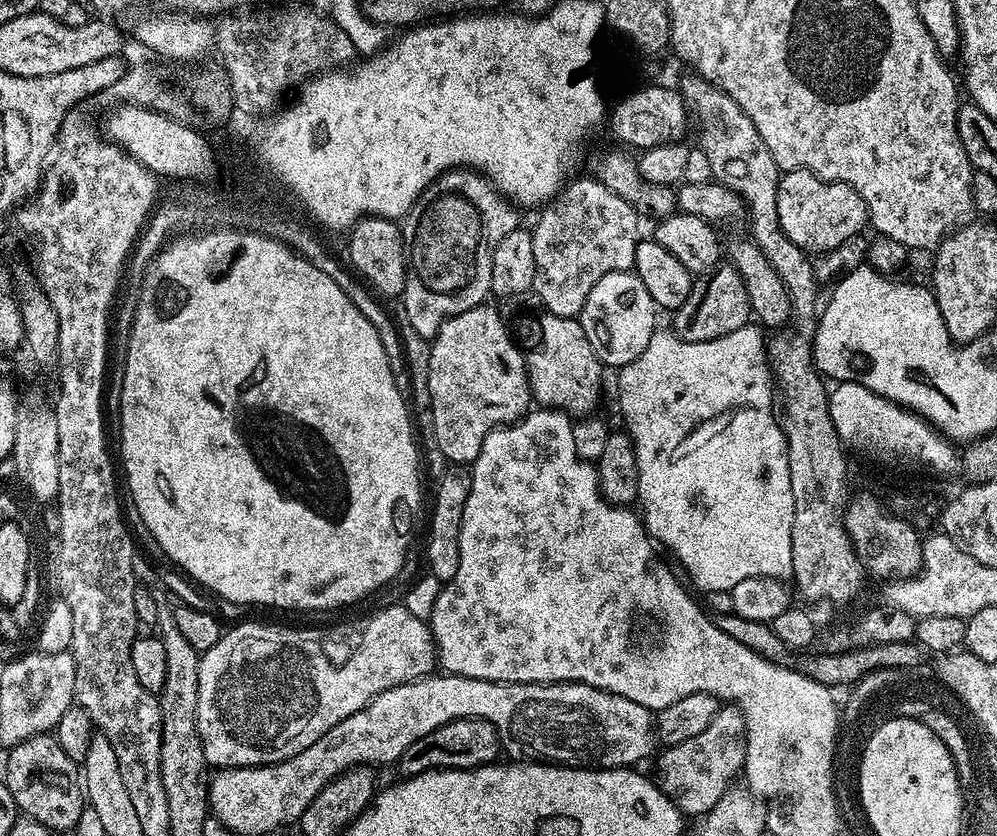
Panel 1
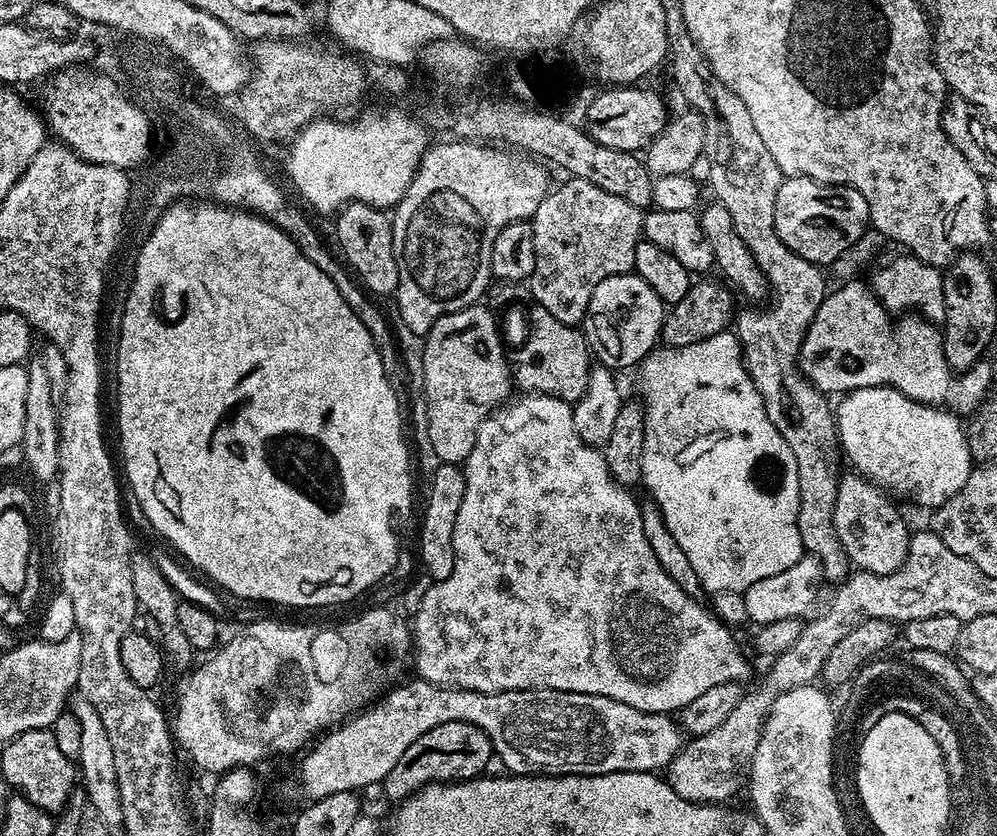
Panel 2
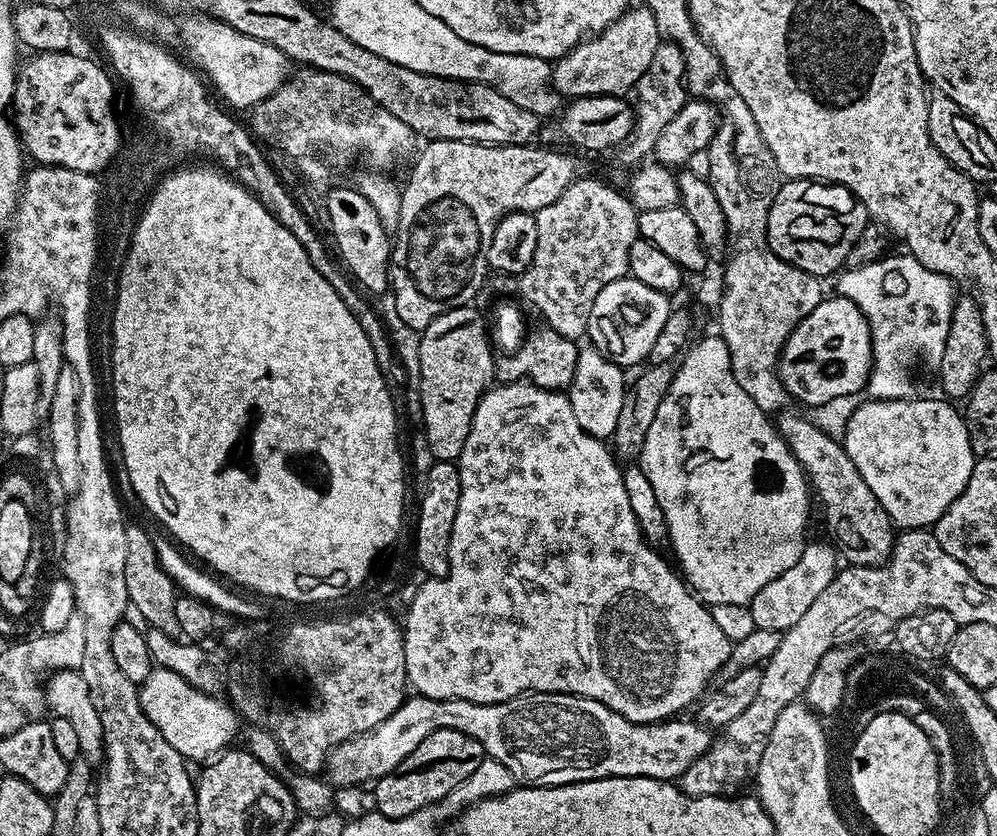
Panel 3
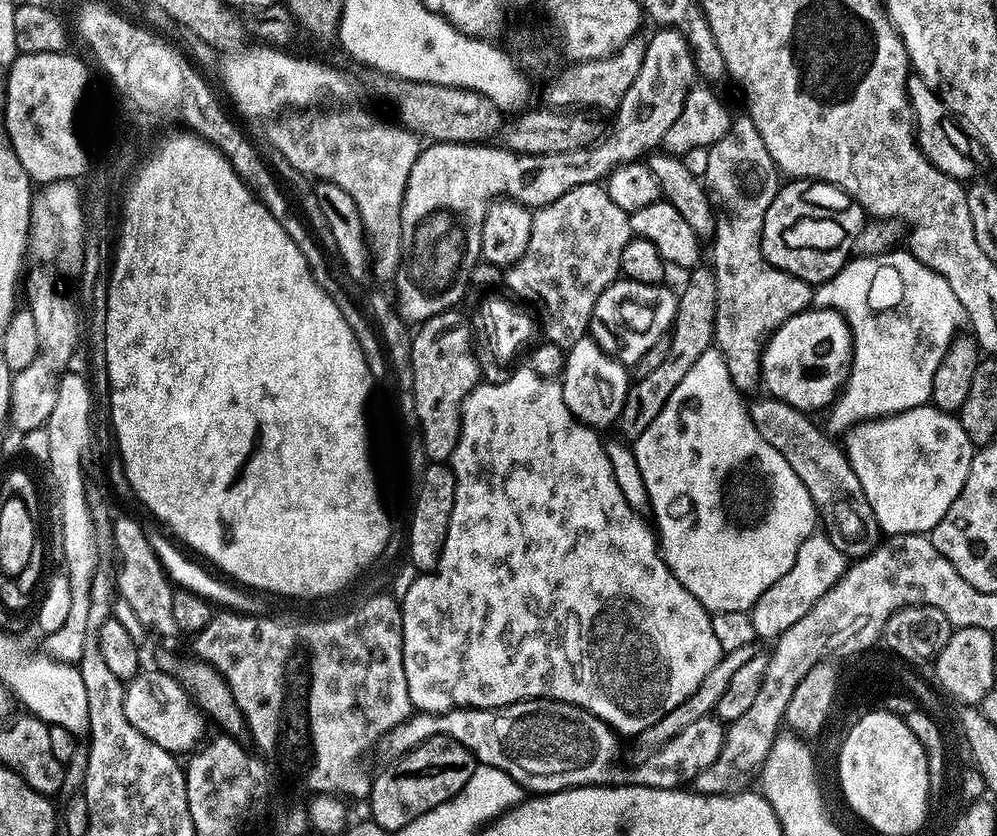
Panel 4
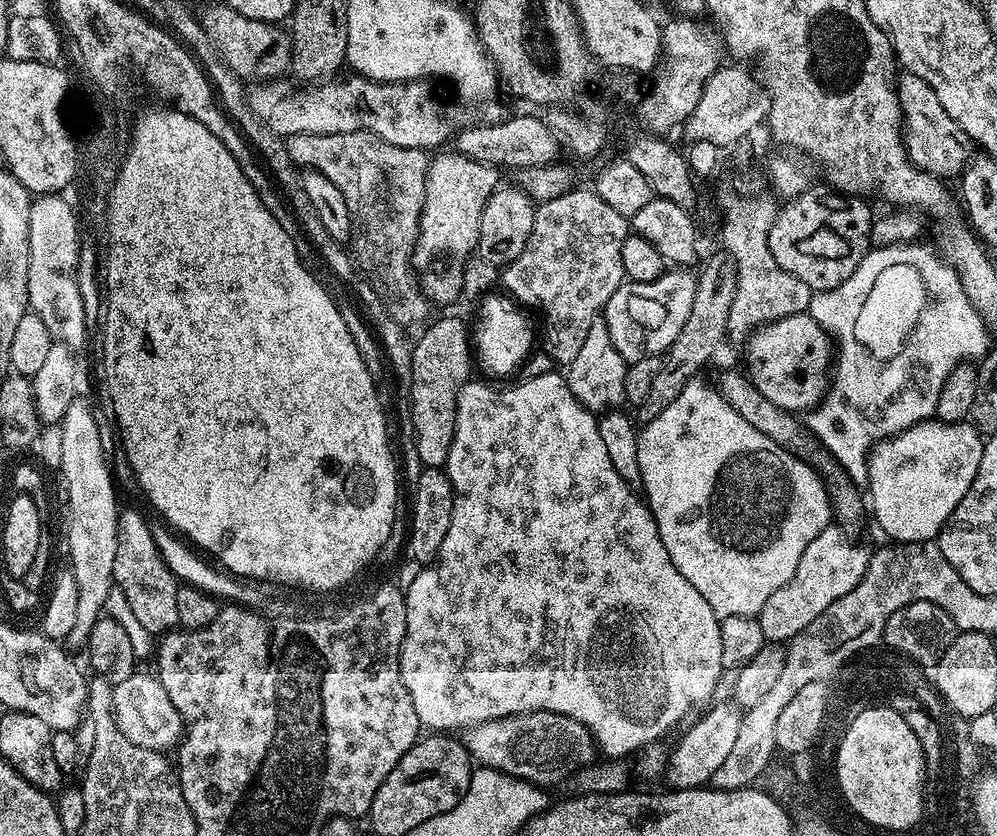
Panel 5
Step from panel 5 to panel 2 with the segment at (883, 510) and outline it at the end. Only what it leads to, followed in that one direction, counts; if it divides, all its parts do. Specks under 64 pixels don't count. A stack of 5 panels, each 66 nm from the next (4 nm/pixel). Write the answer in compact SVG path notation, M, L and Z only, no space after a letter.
M885 387L855 388L852 392L843 393L839 400L840 405L837 403L834 408L838 448L848 455L849 462L853 464L849 465L864 479L893 497L909 496L914 503L921 504L927 510L941 508L951 496L962 490L973 470L974 461L968 449L965 425L959 424L951 411L944 412L948 410L912 400L898 390Z

